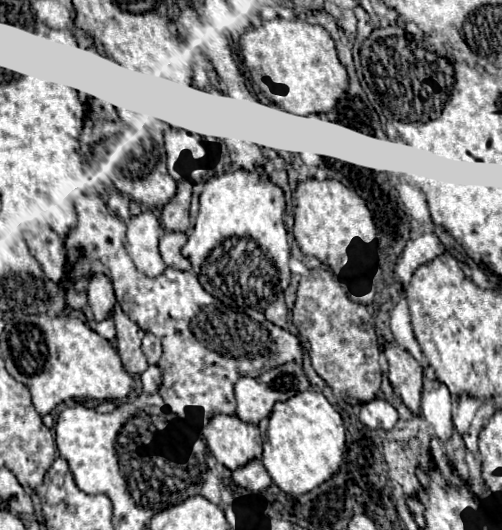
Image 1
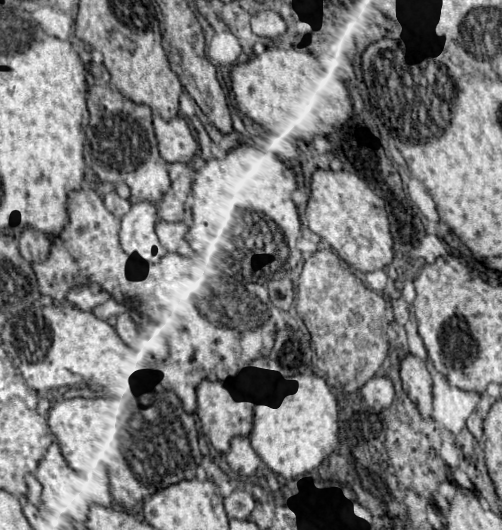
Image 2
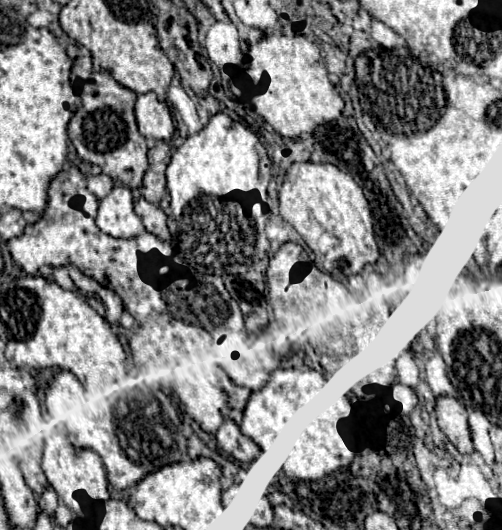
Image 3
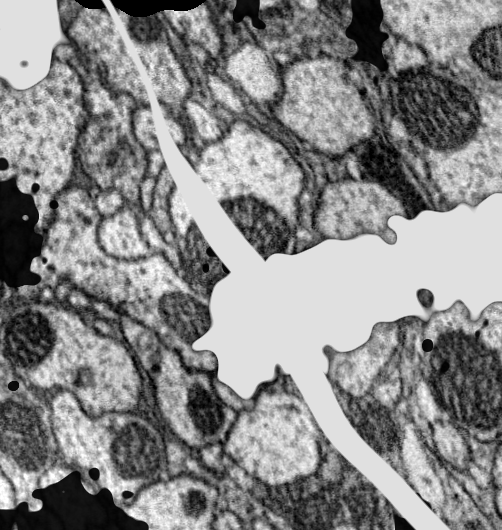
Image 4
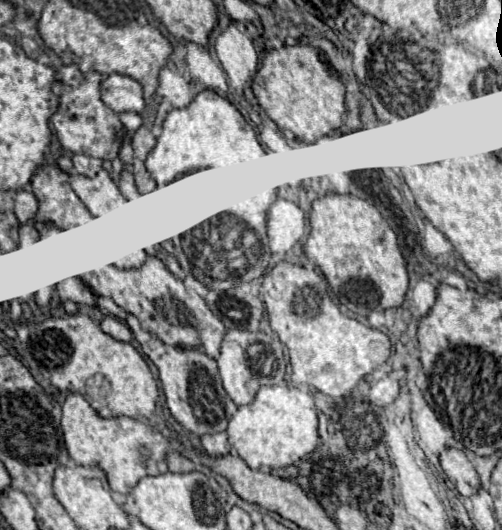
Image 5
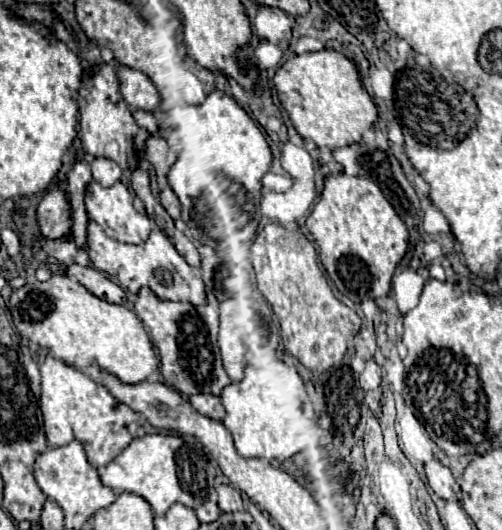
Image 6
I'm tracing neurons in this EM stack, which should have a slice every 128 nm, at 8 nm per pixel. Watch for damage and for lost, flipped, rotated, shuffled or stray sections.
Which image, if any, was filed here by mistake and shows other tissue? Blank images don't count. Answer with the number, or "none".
none

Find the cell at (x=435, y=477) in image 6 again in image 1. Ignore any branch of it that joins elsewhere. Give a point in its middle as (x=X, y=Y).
(x=406, y=374)

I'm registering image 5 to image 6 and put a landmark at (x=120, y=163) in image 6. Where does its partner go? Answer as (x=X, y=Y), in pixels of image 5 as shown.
(x=99, y=148)

